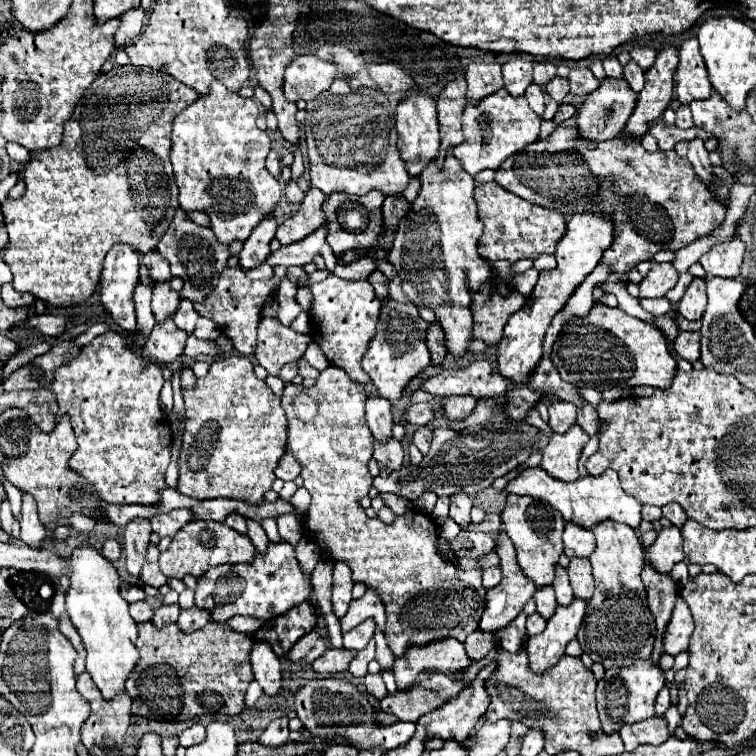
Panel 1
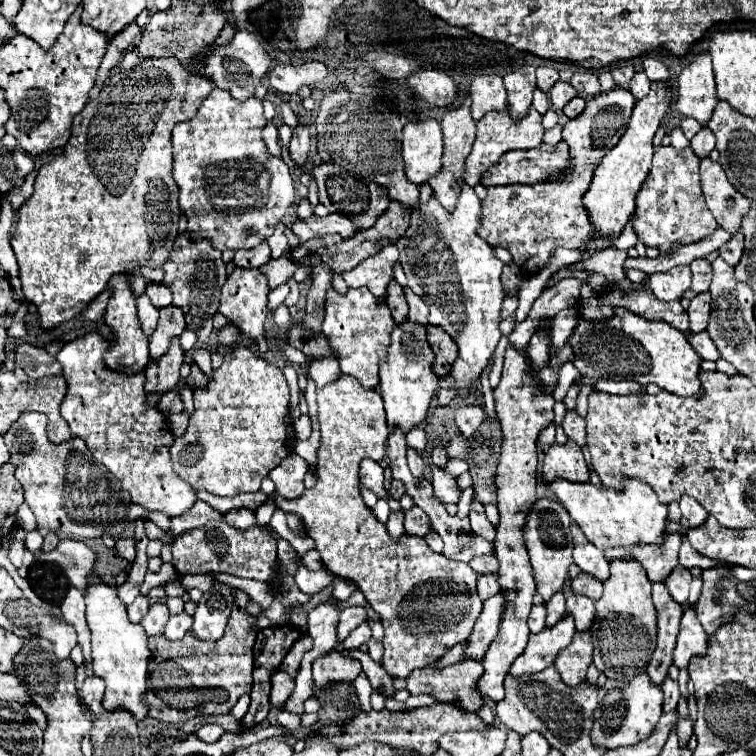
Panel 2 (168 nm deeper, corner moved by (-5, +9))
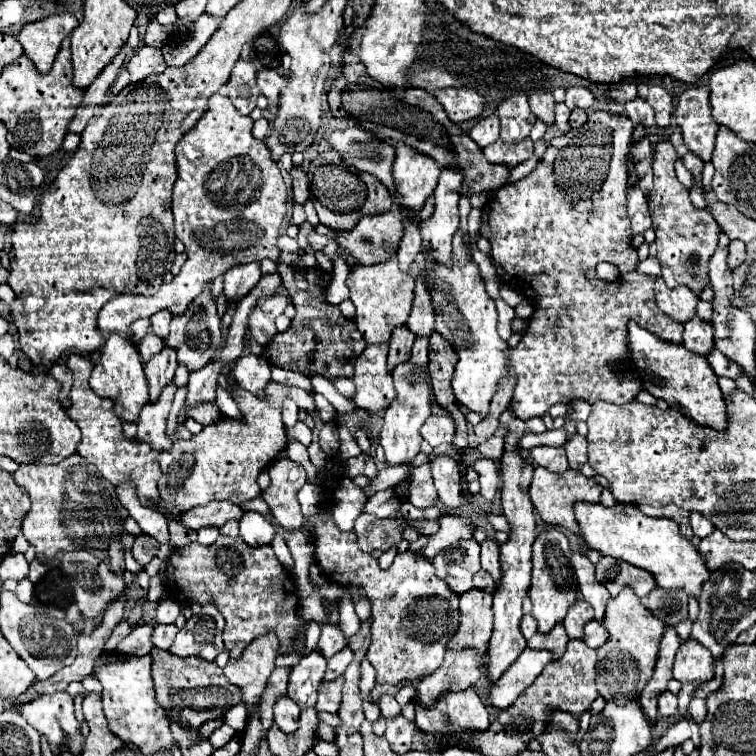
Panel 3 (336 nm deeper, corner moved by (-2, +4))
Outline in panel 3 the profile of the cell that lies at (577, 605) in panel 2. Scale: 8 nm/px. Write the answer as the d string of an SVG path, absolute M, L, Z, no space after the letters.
M593 620L593 622L585 624L585 644L587 644L589 648L597 650L597 648L601 648L607 640L609 640L609 634L607 634L607 630L605 630L599 622Z

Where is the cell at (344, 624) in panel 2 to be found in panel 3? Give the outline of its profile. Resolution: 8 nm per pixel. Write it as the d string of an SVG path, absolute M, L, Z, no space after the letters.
M331 624L321 626L321 638L319 638L319 644L317 644L317 652L321 656L331 658L333 654L343 650L345 646L347 646L347 638L345 638L341 628L335 628Z

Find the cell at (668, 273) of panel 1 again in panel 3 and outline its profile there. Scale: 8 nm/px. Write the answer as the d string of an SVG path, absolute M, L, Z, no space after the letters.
M659 276L657 286L655 286L655 296L657 296L657 304L659 304L661 312L671 316L675 322L685 324L691 318L695 318L699 298L687 286L677 286L673 290L669 290L663 282L663 278Z

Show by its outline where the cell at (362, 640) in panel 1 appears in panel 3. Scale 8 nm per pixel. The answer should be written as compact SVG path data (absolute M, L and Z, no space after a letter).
M345 646L341 652L337 652L333 658L327 660L327 672L325 672L325 682L331 682L331 680L337 680L345 668L349 666L349 662L353 660L353 652Z

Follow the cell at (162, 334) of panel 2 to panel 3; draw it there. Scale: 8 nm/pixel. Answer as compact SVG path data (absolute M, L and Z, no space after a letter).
M163 348L159 354L155 354L151 358L151 362L145 364L145 374L147 374L147 382L149 382L149 402L157 402L161 390L173 380L173 374L177 370L177 358L175 358L175 350L171 348Z

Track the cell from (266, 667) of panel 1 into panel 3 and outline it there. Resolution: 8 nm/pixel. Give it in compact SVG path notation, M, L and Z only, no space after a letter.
M283 696L277 700L275 704L275 724L285 732L285 734L293 734L299 728L299 706L293 704L291 698Z

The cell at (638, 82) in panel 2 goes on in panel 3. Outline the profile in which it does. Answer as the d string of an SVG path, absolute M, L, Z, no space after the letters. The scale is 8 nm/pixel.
M635 98L635 100L627 102L627 104L625 104L625 112L627 112L629 120L631 120L635 126L641 126L641 124L645 124L645 128L655 126L653 108L651 108L643 98Z

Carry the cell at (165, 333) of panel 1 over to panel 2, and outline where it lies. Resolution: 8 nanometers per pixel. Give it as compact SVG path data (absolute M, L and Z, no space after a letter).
M174 337L170 341L168 353L164 353L160 359L152 359L144 375L148 377L148 389L152 393L164 393L172 389L180 379L180 365L184 363L184 351L180 347L180 337Z

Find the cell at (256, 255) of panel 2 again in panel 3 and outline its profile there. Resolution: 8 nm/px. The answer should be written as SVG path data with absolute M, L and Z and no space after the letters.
M245 264L245 266L237 266L233 270L229 270L229 274L223 276L225 280L225 298L229 302L239 302L241 298L245 298L249 294L249 290L253 290L253 286L257 286L257 282L261 280L261 270L259 264Z

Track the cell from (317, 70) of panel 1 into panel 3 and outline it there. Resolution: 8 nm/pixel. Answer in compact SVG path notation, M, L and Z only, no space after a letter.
M259 68L259 70L257 70L257 86L259 86L261 94L263 94L271 104L277 104L279 90L281 90L281 86L285 86L285 78L279 76L275 70Z

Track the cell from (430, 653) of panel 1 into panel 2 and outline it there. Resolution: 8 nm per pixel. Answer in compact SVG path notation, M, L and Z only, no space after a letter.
M460 659L452 665L446 667L436 667L434 663L424 665L422 669L414 669L408 677L406 677L406 689L412 695L420 695L420 693L430 693L434 695L438 701L442 703L454 703L458 701L460 707L464 707L466 711L478 711L484 705L484 699L480 699L480 695L476 693L476 681L482 675L482 665L476 659Z

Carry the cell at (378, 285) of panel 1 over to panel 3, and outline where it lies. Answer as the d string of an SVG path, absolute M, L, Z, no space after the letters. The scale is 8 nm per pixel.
M399 326L393 332L393 338L389 342L389 372L393 372L393 368L401 362L407 362L411 358L411 346L415 342L415 334L407 328L407 326Z

